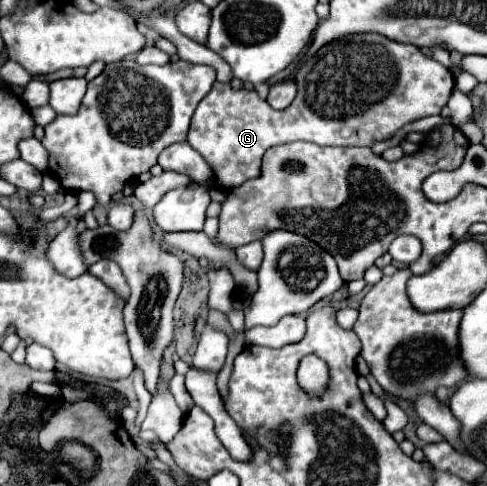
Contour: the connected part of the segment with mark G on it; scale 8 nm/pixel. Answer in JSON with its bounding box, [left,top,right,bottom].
[189,33,455,189]

